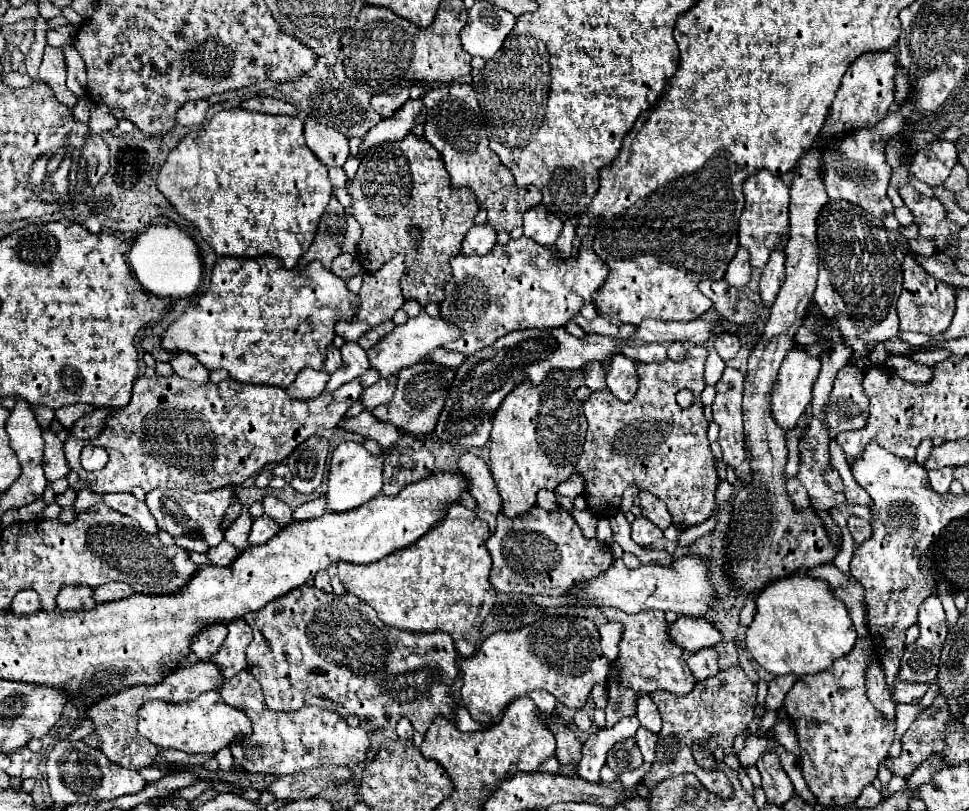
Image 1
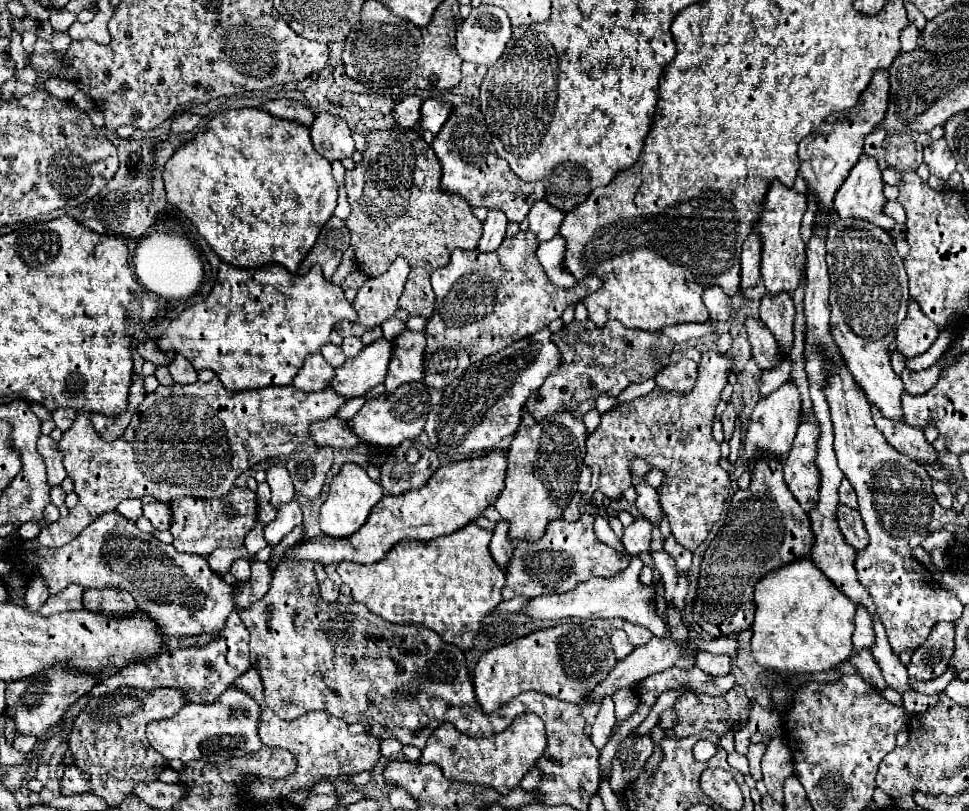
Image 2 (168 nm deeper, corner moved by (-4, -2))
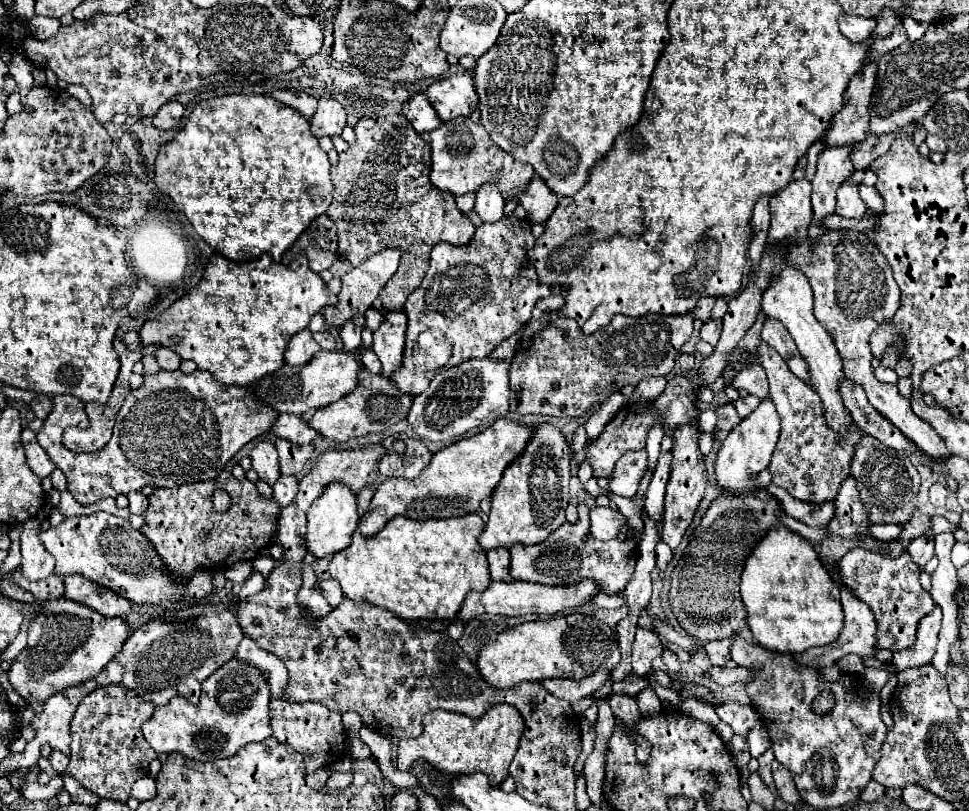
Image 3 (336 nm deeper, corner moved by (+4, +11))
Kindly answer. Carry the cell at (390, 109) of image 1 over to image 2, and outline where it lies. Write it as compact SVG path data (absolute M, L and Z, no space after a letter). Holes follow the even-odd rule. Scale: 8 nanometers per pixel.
M406 96L402 102L398 102L392 108L394 120L404 128L416 126L418 120L420 120L420 104L422 104L420 96Z

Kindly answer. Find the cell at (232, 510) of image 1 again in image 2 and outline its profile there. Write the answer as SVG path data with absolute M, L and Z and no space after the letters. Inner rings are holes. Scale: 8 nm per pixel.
M232 488L228 496L220 500L210 498L176 498L172 500L172 526L170 534L174 536L174 548L178 552L192 552L208 558L214 548L220 546L240 546L244 542L246 532L256 524L256 494L248 488ZM228 508L234 510L234 516L228 516Z

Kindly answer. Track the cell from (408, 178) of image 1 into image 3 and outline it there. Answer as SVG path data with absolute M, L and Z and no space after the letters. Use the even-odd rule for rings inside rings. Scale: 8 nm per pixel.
M388 115L388 117L380 117L380 119L360 119L360 121L354 125L354 133L356 133L356 143L350 145L348 151L340 153L340 155L338 155L338 163L330 169L330 173L332 173L332 183L334 183L334 201L332 201L332 205L328 207L326 213L328 213L328 217L334 219L336 229L338 229L338 253L340 253L340 257L348 259L354 267L360 265L360 261L366 261L370 255L374 255L374 253L378 253L378 251L382 251L382 249L396 247L396 249L402 251L398 271L392 275L392 279L390 279L390 281L384 285L384 289L380 291L380 299L382 299L384 309L388 309L388 311L392 311L392 309L402 309L404 303L406 303L406 299L408 299L408 295L422 283L424 273L428 271L428 259L430 259L432 247L434 247L436 243L442 243L442 241L446 241L446 243L450 243L450 245L468 245L468 243L472 241L472 235L474 235L476 227L474 227L472 221L456 207L454 195L444 193L444 191L436 189L436 187L430 183L430 177L428 177L428 175L430 175L430 145L414 131L414 127L408 123L408 119L404 119L404 115Z

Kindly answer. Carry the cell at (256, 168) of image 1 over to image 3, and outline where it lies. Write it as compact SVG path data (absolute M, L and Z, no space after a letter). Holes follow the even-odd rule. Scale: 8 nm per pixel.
M226 95L226 97L216 97L216 99L200 101L194 107L194 111L188 115L186 125L182 127L182 131L172 141L168 141L164 147L160 147L156 163L154 163L154 183L188 217L188 221L192 223L192 227L196 229L196 233L200 237L214 251L218 251L220 255L224 255L224 257L228 257L232 261L250 261L250 259L260 257L262 253L268 253L268 255L272 255L272 259L280 261L284 251L288 247L292 247L292 243L308 227L308 223L312 219L316 219L318 215L326 213L328 205L332 203L332 191L334 191L332 181L330 181L330 161L328 161L328 155L320 149L318 139L312 135L310 123L296 109L278 103L270 95Z

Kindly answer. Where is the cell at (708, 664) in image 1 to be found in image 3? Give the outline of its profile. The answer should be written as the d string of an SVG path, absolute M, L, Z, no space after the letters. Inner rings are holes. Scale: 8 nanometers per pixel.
M722 639L722 641L712 641L712 643L706 643L704 649L712 661L712 665L718 665L718 667L724 667L728 661L730 661L730 645L732 645L732 639Z

